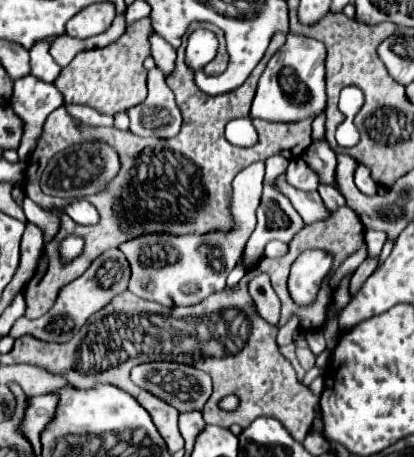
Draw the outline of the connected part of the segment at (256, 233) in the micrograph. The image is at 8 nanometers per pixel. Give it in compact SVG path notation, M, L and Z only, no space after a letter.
M277 158L267 160L267 172L265 172L265 182L263 182L263 196L261 196L261 204L257 208L257 226L251 234L251 238L247 240L247 256L259 256L265 248L265 244L269 240L281 240L285 244L289 244L293 240L293 236L305 228L305 222L301 220L301 216L297 214L297 210L291 206L289 198L277 188L277 180L279 176L283 176L283 164L277 164Z

